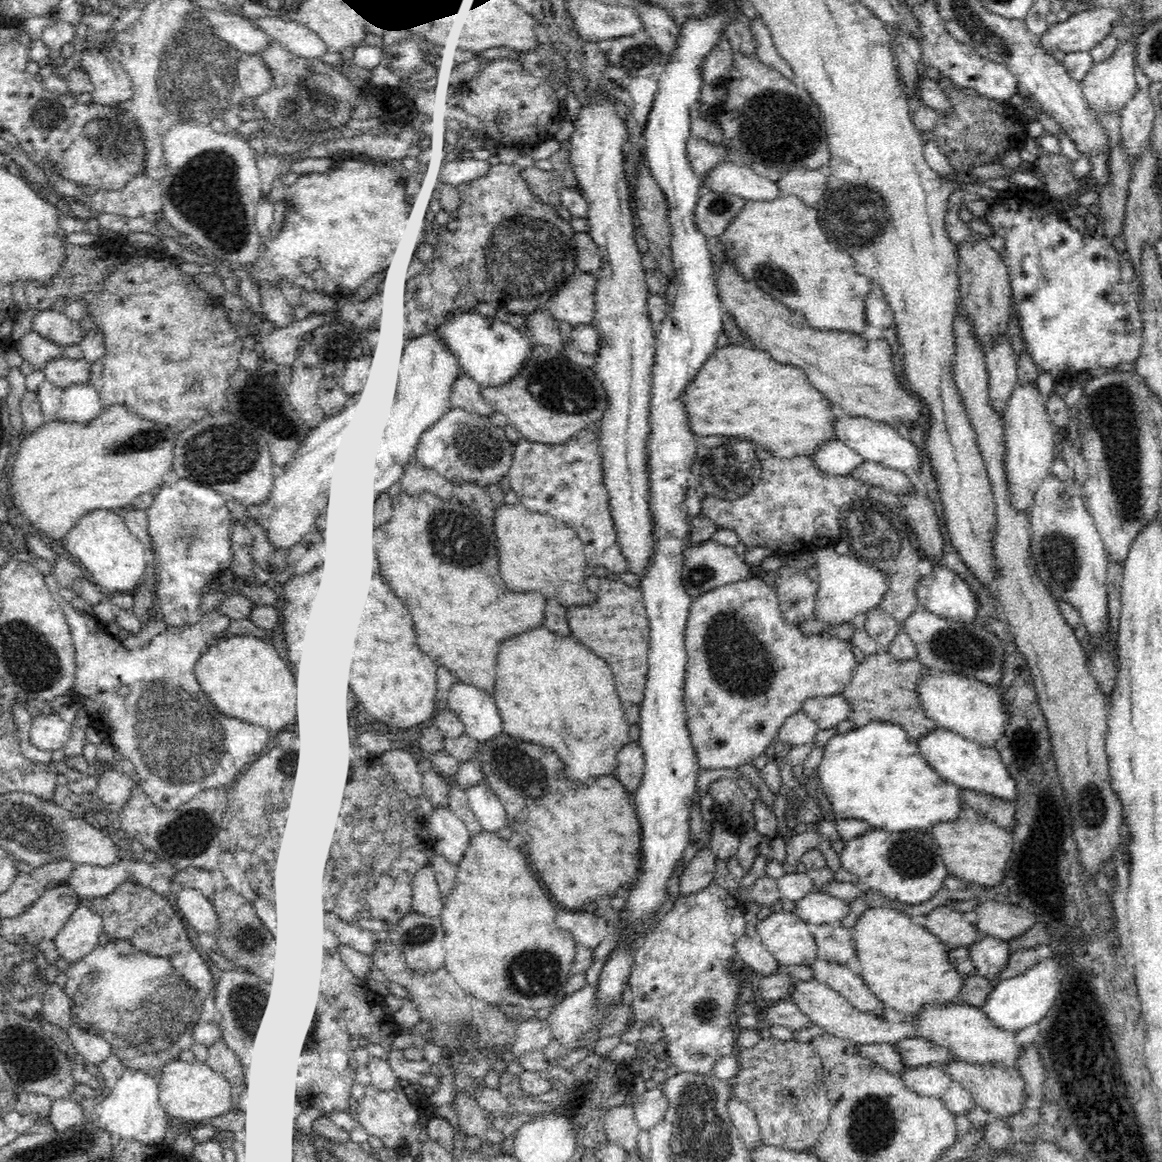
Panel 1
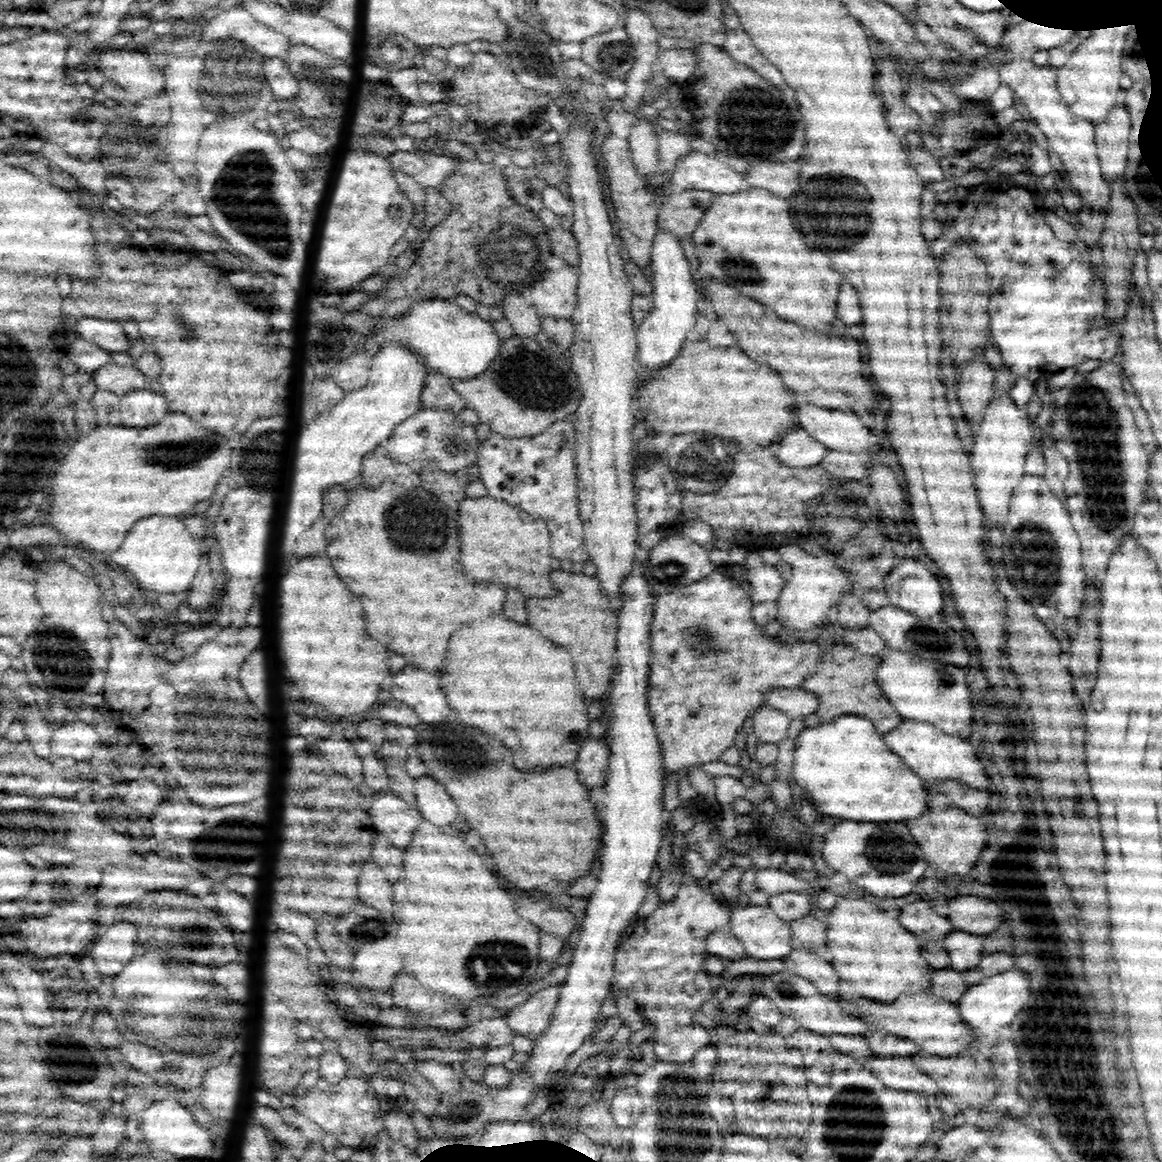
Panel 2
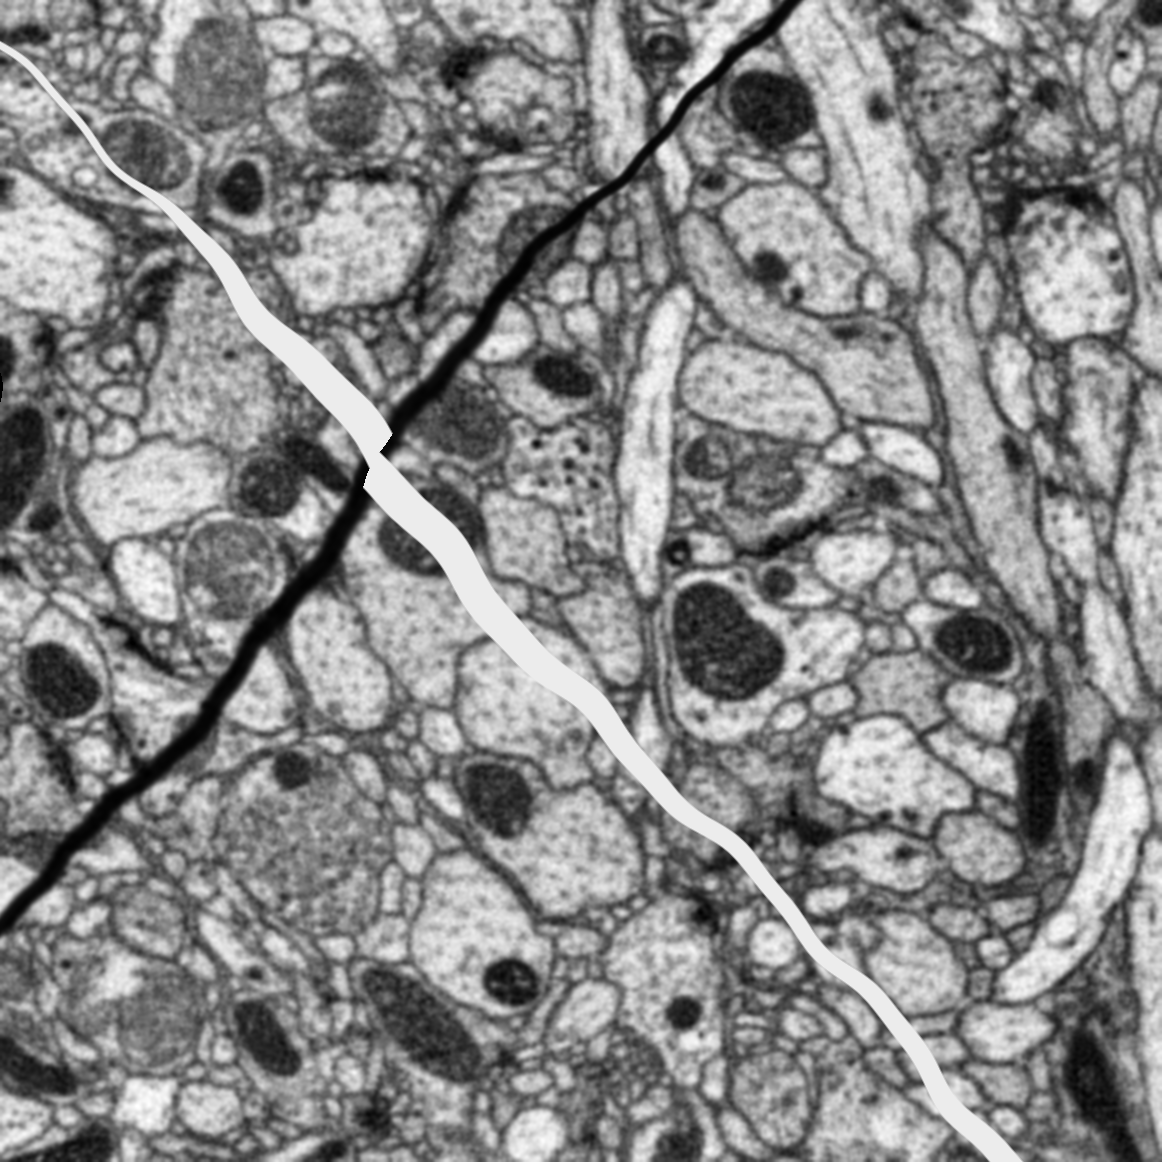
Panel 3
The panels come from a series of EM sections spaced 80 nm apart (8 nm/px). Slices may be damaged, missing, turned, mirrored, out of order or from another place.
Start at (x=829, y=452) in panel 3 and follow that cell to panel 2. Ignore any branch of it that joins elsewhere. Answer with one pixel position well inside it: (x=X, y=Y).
(x=799, y=450)

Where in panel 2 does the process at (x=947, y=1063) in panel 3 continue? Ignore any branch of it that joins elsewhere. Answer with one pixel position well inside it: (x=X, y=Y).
(x=885, y=1046)

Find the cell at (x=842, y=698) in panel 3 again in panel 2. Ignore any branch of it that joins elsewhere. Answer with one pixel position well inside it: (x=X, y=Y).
(x=798, y=703)

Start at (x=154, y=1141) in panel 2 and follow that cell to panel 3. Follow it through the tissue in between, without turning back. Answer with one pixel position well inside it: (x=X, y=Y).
(x=146, y=1102)

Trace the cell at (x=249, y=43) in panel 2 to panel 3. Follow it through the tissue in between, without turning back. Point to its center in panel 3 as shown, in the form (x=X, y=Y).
(x=285, y=35)

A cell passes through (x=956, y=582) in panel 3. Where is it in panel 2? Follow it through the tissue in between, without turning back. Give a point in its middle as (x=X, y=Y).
(x=911, y=587)

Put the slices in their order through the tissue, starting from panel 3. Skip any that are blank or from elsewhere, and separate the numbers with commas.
3, 1, 2

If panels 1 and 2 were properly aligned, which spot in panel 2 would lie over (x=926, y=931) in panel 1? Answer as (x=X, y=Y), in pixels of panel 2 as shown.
(x=908, y=928)

